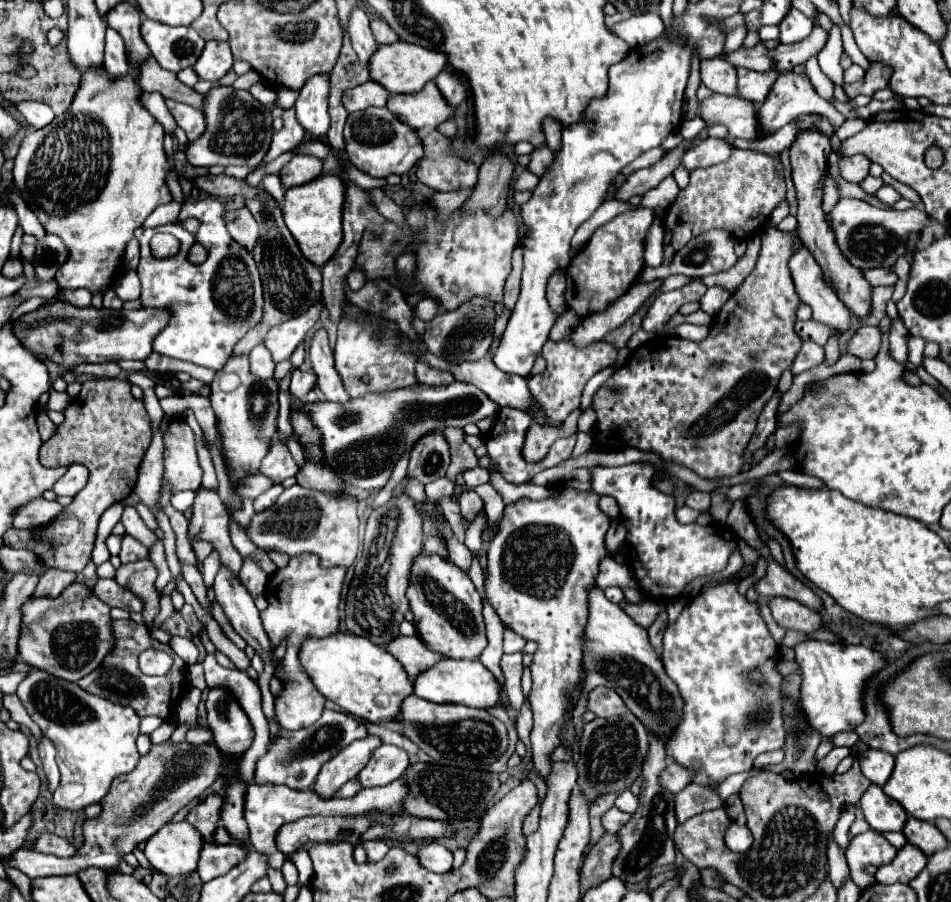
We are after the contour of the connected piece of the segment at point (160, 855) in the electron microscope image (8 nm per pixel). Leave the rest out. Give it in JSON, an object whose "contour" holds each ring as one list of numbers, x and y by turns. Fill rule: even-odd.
{"contour":[[169,822,147,840,145,856,165,876,187,876,197,870,201,840,189,822]]}

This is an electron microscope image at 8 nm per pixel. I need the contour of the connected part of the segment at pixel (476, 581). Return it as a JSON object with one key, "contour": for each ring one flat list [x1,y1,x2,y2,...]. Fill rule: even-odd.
{"contour":[[473,554,471,567,468,571,468,575,473,584,477,588,477,591,481,594,483,602,485,602,485,586,484,586,484,573,479,564,477,557]]}

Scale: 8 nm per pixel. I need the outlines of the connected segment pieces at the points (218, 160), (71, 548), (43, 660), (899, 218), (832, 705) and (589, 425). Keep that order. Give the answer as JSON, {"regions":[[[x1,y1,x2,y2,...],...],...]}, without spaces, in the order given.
{"regions":[[[215,84,203,100,205,132,187,146,187,162,191,166,257,166,269,150,273,136,271,110,253,100,249,90]],[[93,378,83,382,83,390,63,414,63,424,40,448,40,462,47,468,85,464,89,468,89,482,55,520,29,530,9,528,3,542,5,546,33,552,49,568,81,572,91,560,101,514,111,504,123,502,135,488,139,464,151,444,151,424,143,402,131,396,131,384,123,378]],[[71,584,57,600,31,598,23,608,19,656,31,668,49,672,67,682,77,682,93,672,101,664,101,658,111,652,111,620,109,606,81,584]],[[851,198,839,200,829,214,837,246,841,248,843,256,861,272,881,266,891,268,895,260,905,252,907,234,921,232,927,226,927,220,929,220,927,214,917,208,899,212,893,208,875,208,863,200,851,200]],[[807,638,795,646,797,660,803,670,799,708,807,724,819,732,823,738,837,732,855,730,865,720,861,694,863,684,869,676,883,668,885,658,875,650,863,645,831,644,815,638]],[[590,406,578,419,577,429,582,432,591,432,594,430,596,423,596,414]]]}

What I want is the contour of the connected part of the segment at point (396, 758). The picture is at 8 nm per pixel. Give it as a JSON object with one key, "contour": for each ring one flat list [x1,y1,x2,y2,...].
{"contour":[[381,744,371,756,369,764,359,772,359,780,373,780,373,786,385,786,397,780,409,768,405,750,389,744]]}

